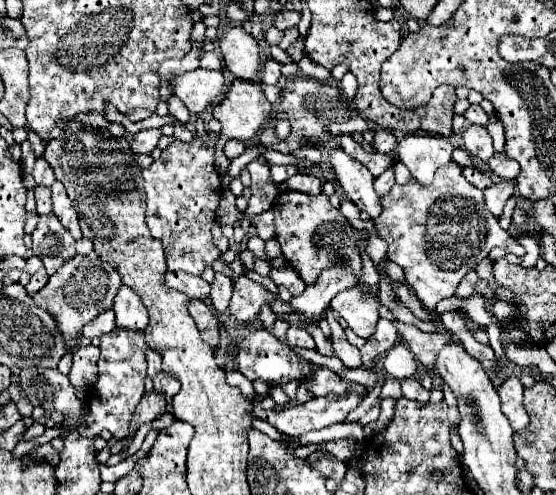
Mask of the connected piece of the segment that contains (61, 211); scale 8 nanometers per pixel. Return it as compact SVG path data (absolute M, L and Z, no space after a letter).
M55 181L55 183L51 185L51 191L53 191L53 197L51 197L51 199L53 199L53 213L59 217L59 221L63 221L63 225L71 231L71 235L73 235L75 239L81 239L83 233L81 233L81 229L79 229L77 213L75 213L73 205L71 205L71 199L69 199L67 193L65 193L63 183L61 183L61 181Z

